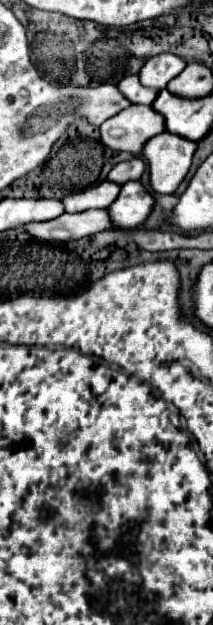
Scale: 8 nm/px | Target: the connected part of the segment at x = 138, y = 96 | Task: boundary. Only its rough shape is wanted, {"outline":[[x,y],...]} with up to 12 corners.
{"outline":[[138,75],[116,87],[130,103],[152,105],[158,91],[142,87]]}

